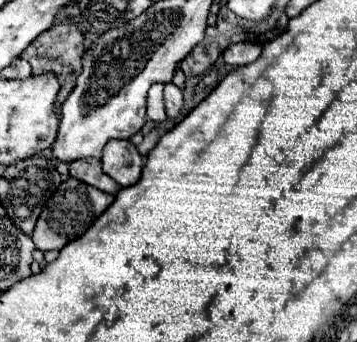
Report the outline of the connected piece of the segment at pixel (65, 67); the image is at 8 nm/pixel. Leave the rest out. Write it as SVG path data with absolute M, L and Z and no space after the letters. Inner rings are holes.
M61 23L61 25L53 25L51 29L43 31L23 53L21 53L21 59L29 61L29 65L33 67L33 75L43 75L43 73L51 73L59 79L59 95L57 95L57 101L55 101L55 111L59 113L61 111L61 105L65 103L67 95L73 91L75 87L75 79L79 77L81 73L81 57L85 53L85 47L83 47L83 31L73 25L73 23Z

